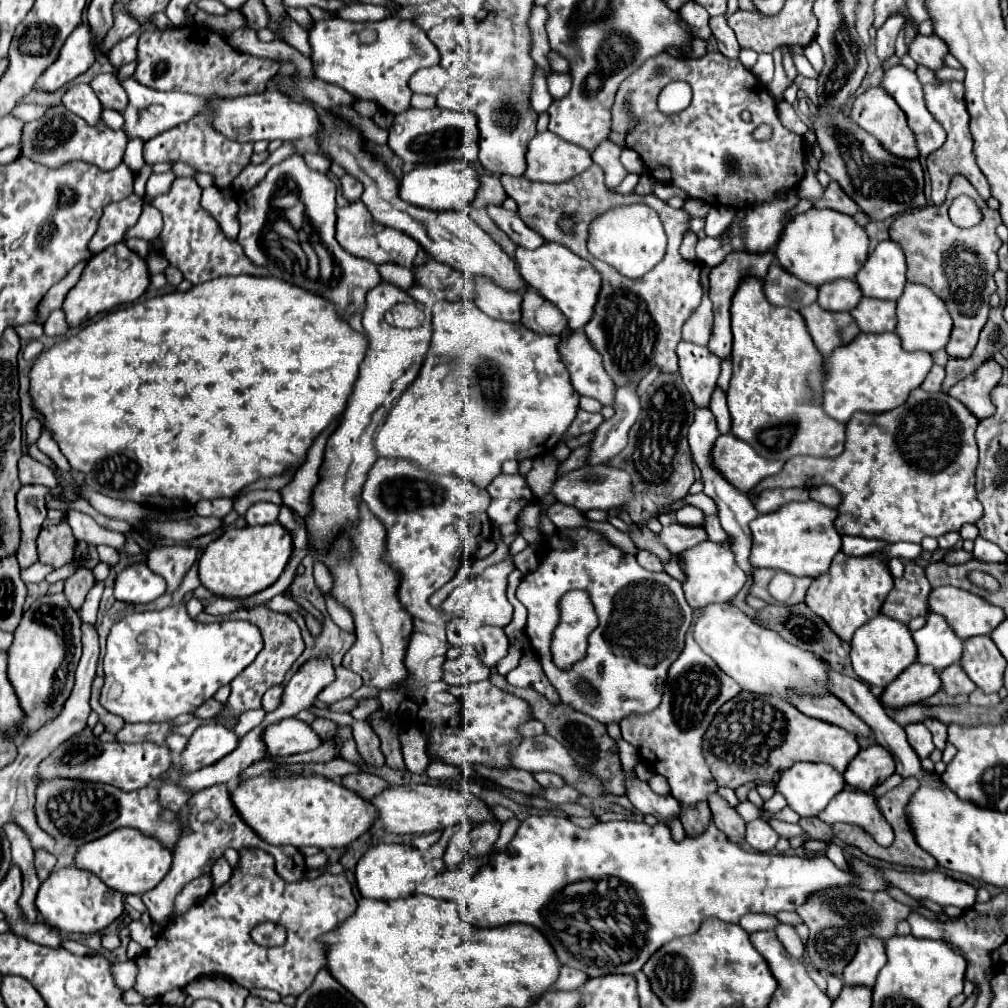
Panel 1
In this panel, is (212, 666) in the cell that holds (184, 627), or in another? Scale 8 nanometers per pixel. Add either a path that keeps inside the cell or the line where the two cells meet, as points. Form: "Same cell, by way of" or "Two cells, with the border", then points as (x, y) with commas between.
Same cell, by way of (201, 647)

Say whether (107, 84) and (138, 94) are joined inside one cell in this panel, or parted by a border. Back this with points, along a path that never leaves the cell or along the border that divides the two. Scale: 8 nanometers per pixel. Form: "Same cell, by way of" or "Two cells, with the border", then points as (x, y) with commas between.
Two cells, with the border (120, 79), (120, 85), (124, 88), (124, 91), (127, 93), (129, 99), (128, 106), (124, 109), (123, 112)

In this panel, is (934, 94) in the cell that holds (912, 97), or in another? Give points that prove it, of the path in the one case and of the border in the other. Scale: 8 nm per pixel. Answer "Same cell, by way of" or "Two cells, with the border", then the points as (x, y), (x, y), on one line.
Two cells, with the border (916, 72), (923, 87), (928, 111), (930, 111), (934, 119), (938, 121), (947, 133), (946, 142), (939, 149), (932, 151), (926, 158)

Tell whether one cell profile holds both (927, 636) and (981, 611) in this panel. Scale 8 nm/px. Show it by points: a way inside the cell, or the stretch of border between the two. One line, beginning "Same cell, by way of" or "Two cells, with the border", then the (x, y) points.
Two cells, with the border (929, 613), (937, 613), (944, 617), (948, 625), (951, 625), (951, 628), (955, 631), (955, 634), (963, 640)

